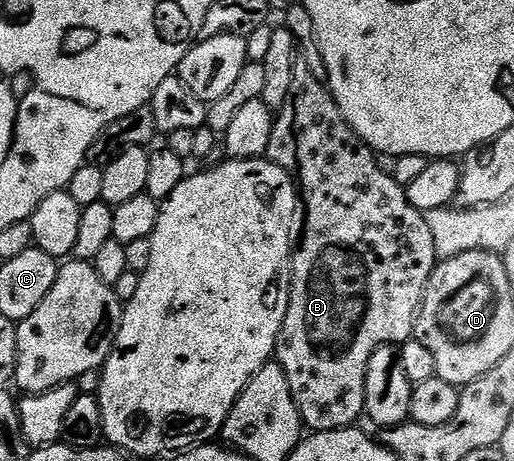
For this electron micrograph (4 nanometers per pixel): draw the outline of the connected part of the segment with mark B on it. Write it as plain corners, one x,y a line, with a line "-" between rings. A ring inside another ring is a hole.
305,61
294,63
292,89
288,91
288,100
284,100
281,110
277,111
272,128
272,140
266,149
269,161
284,168
294,180
298,188
301,205
306,210
306,231
302,234
302,243
297,243
292,254
292,273
290,276
290,303
288,312
282,321
282,331
278,333
276,360
284,368
288,376
288,384
292,388
292,396
296,400
296,408
302,417
303,427
311,431
345,430
353,427
359,417
363,417
366,409
366,377
368,364
372,356
381,346
401,347
402,343
414,338
414,326
418,322
418,309
422,307
422,298
426,295
428,280
440,259
436,252
436,240
432,240
432,228
428,228
426,214
417,210
409,203
406,187
396,184
394,176
379,171
380,158
371,150
358,133
344,120
340,108
330,93
327,83
308,69

